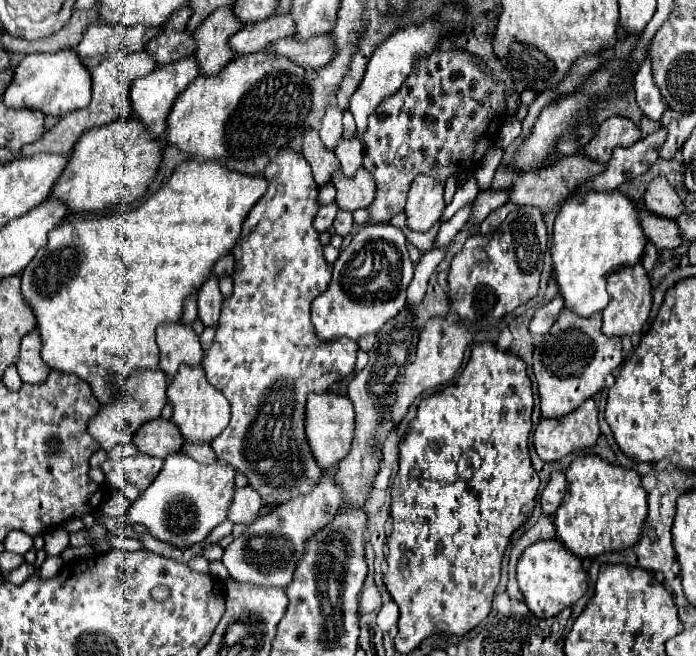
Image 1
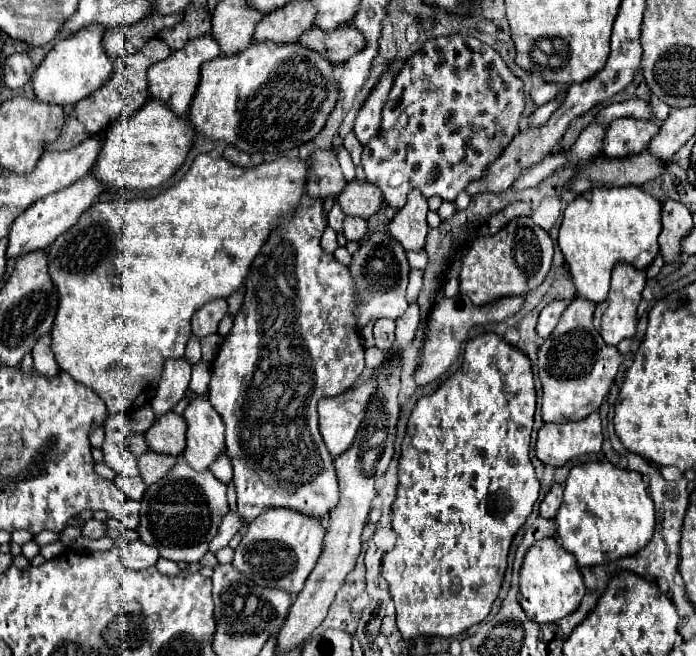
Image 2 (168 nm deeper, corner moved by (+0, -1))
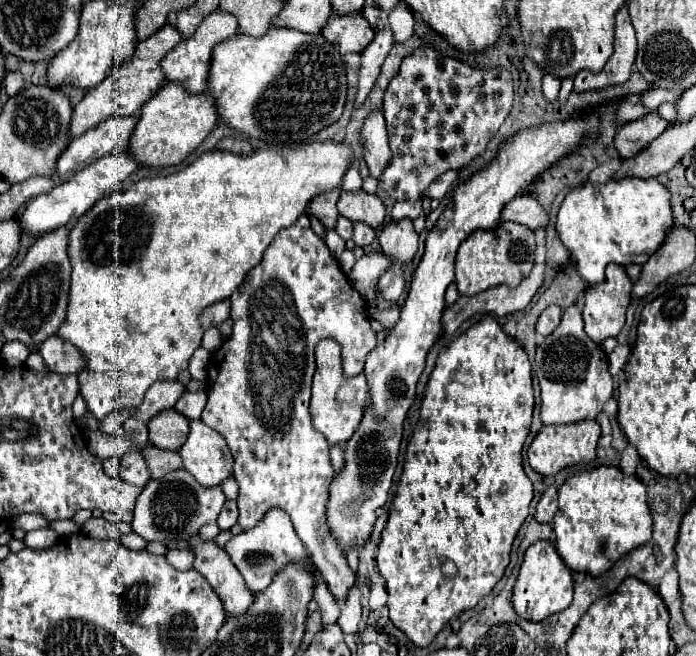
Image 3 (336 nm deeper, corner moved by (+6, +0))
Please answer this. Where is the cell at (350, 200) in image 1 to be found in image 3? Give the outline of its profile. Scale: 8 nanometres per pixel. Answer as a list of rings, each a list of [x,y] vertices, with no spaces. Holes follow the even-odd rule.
[[[341,191],[341,199],[337,203],[339,213],[349,221],[363,221],[373,229],[385,221],[385,205],[377,195],[369,195],[365,191],[351,193]]]

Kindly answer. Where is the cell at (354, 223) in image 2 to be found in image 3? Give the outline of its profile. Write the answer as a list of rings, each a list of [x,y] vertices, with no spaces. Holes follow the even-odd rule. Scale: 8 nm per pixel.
[[[355,223],[355,227],[353,227],[353,241],[355,241],[355,245],[367,247],[367,245],[373,243],[373,239],[375,239],[375,231],[367,223]]]

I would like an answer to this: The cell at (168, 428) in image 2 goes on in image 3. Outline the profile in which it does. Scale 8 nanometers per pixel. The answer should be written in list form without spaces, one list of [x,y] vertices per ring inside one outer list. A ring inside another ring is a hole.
[[[167,409],[149,421],[149,441],[159,449],[179,449],[189,433],[189,419],[175,409]]]

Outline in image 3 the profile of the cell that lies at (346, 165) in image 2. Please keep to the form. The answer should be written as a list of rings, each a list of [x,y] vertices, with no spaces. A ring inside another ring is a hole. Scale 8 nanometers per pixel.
[[[351,167],[351,171],[347,171],[343,183],[345,183],[343,189],[349,189],[349,191],[361,191],[361,183],[363,183],[363,179],[361,179],[359,171],[357,171],[355,167]]]

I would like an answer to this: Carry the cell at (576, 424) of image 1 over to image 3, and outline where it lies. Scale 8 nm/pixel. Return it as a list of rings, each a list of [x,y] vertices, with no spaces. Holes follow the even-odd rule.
[[[581,421],[581,423],[573,423],[573,425],[545,425],[537,433],[533,443],[529,445],[529,451],[527,451],[529,463],[539,475],[545,475],[545,477],[555,475],[569,465],[589,463],[595,459],[599,435],[601,435],[601,427],[597,421]]]

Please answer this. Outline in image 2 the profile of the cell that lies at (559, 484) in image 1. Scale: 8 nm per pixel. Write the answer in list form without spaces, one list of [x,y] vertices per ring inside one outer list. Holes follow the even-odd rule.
[[[553,484],[551,490],[547,492],[547,496],[543,498],[543,502],[539,504],[539,512],[543,518],[553,518],[559,510],[563,502],[563,486],[561,484]]]

